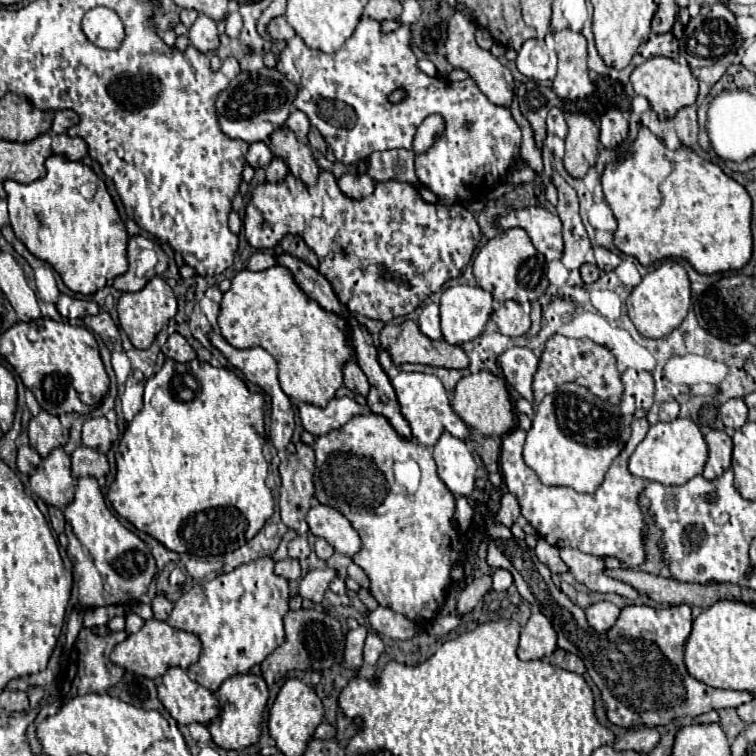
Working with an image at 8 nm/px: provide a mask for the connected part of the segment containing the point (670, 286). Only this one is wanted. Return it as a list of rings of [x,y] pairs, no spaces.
[[[668,260],[668,262],[662,262],[654,272],[642,278],[642,282],[628,296],[626,308],[628,308],[630,320],[634,322],[636,330],[644,338],[662,338],[682,324],[690,308],[690,300],[692,300],[690,280],[688,280],[686,270],[678,262]]]

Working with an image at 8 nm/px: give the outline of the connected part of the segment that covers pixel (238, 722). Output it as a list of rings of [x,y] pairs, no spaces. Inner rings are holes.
[[[236,674],[220,686],[218,698],[220,698],[220,714],[208,724],[214,744],[226,750],[244,750],[256,744],[260,740],[262,714],[268,702],[268,688],[264,678],[254,674]]]

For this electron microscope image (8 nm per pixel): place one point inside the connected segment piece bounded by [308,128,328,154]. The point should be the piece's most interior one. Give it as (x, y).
(316, 141)

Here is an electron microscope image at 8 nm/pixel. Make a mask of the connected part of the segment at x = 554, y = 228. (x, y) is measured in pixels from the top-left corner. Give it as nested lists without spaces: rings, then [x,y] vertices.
[[[524,208],[516,210],[508,216],[498,218],[500,228],[514,228],[520,226],[528,232],[532,244],[538,252],[546,256],[548,262],[562,258],[564,242],[562,242],[562,222],[556,214],[550,214],[542,208]]]

